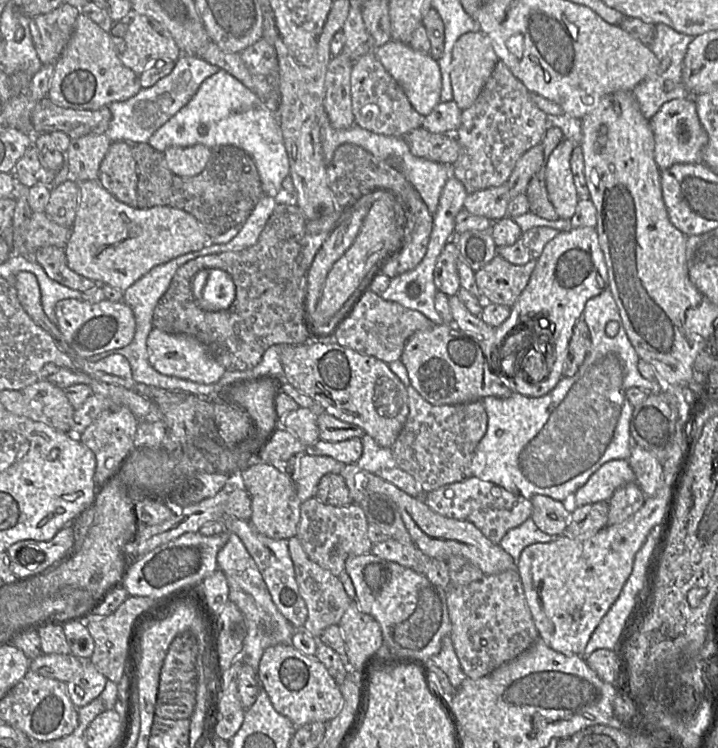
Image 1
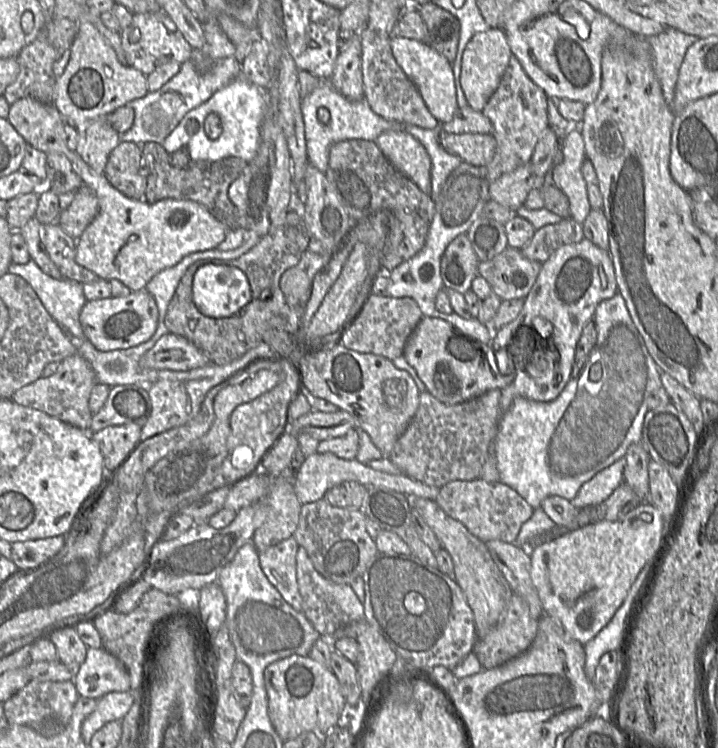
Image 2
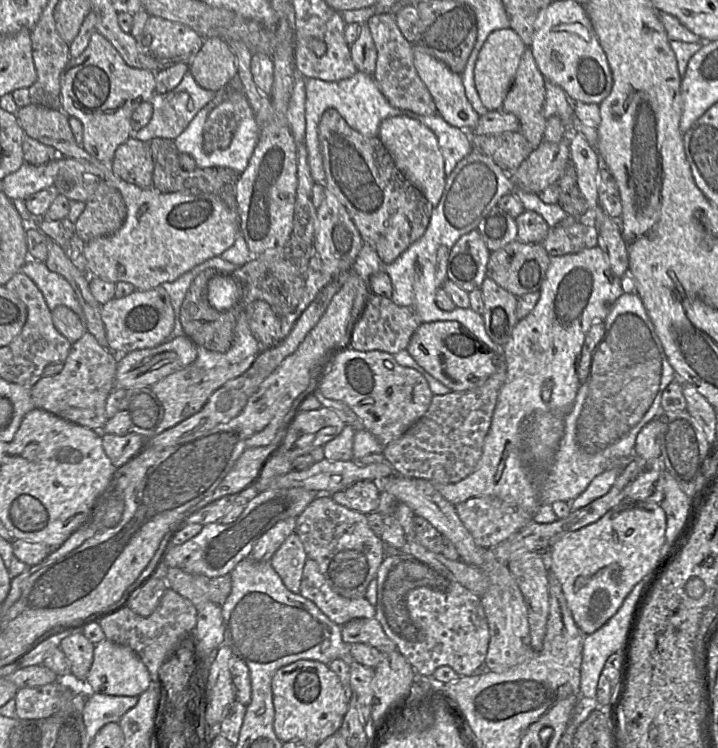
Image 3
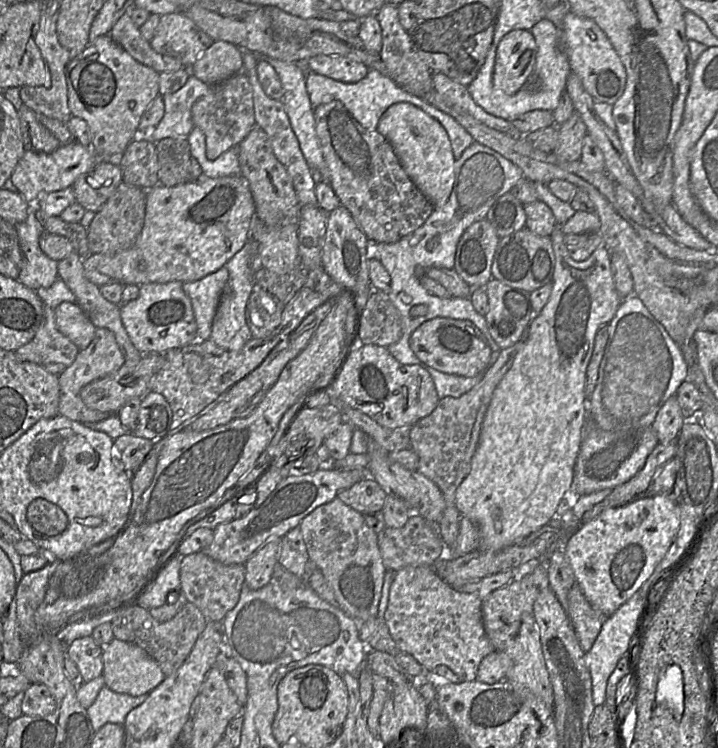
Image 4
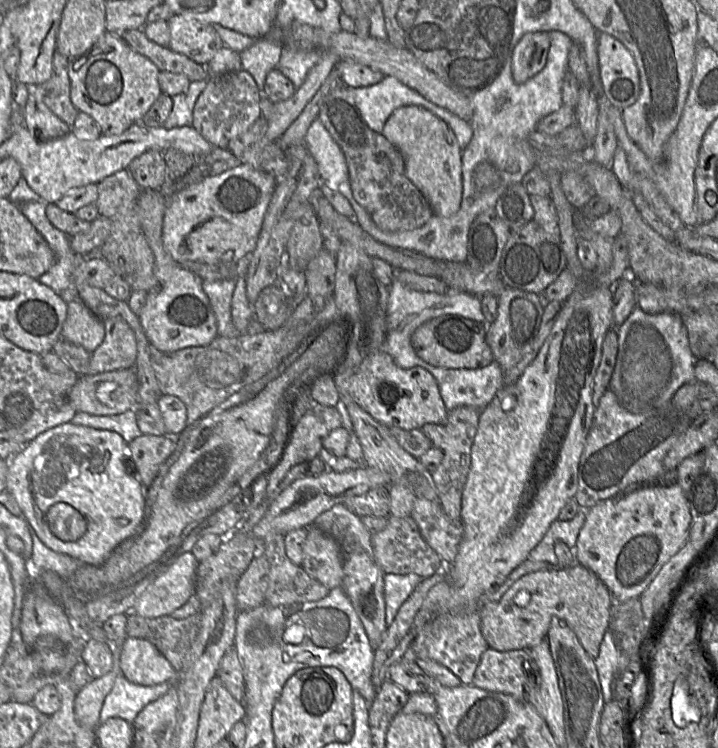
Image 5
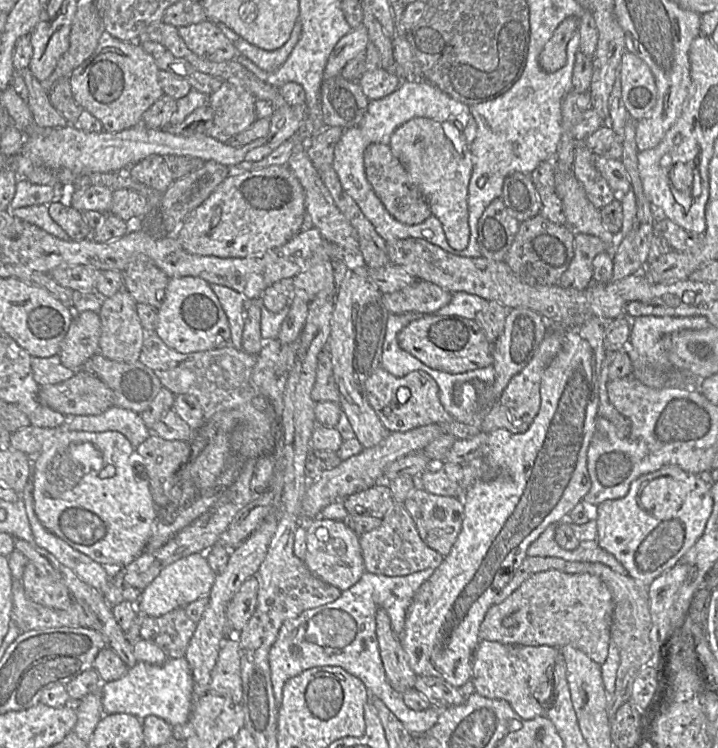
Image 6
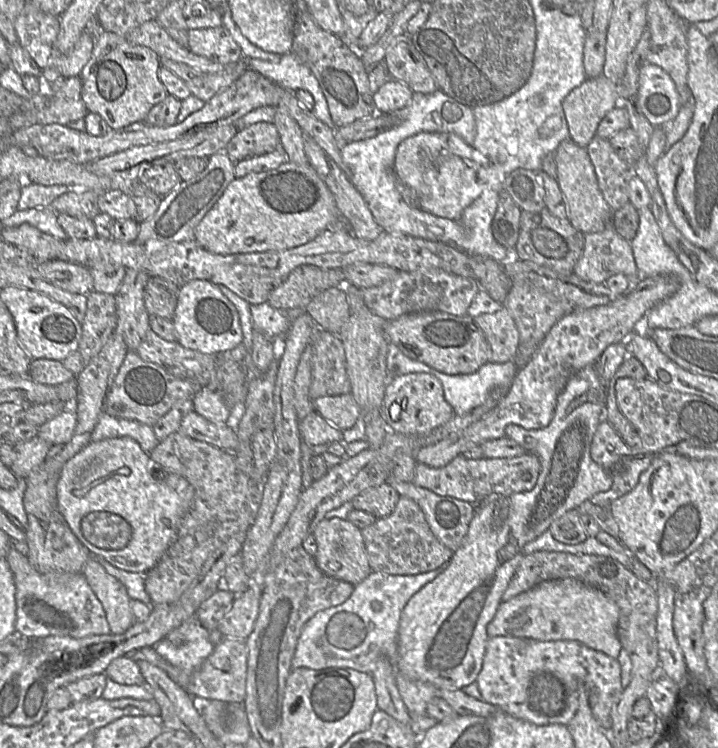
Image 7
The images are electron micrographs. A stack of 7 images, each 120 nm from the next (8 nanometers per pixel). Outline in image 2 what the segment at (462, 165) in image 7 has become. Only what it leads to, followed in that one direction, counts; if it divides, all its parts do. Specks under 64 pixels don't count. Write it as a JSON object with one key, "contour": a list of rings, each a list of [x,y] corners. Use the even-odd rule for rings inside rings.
{"contour":[[[386,131],[379,135],[376,144],[400,173],[430,196],[431,159],[417,139],[402,131]]]}

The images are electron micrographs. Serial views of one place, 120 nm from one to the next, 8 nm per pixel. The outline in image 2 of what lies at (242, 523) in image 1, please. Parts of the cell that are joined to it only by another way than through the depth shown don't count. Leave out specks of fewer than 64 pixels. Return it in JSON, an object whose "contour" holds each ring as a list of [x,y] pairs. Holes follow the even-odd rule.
{"contour":[[[291,536],[265,550],[258,550],[259,563],[269,582],[283,599],[297,611],[302,611],[298,589],[296,555],[299,544]]]}

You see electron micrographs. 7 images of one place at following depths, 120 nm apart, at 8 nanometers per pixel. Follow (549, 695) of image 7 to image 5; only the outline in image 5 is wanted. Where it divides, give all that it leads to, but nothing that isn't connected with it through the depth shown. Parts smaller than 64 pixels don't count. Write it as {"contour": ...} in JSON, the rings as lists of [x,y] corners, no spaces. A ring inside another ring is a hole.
{"contour":[[[490,647],[482,654],[472,685],[509,694],[527,702],[527,693],[540,683],[538,668],[528,649],[500,652]]]}

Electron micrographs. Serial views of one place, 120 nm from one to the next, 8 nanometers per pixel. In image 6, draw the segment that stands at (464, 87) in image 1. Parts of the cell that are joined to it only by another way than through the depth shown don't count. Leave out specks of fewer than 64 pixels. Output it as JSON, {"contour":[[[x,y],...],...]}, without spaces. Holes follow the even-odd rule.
{"contour":[[[574,16],[561,22],[539,54],[538,62],[542,70],[548,73],[554,72],[565,64],[566,46],[577,32],[578,26],[579,18]]]}

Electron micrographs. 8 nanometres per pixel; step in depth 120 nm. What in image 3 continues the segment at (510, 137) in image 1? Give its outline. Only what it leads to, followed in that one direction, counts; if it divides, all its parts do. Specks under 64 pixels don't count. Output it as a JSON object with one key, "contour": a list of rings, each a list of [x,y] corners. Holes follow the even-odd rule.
{"contour":[[[527,48],[500,110],[517,117],[518,132],[533,149],[543,142],[546,126],[546,119],[542,114],[545,93],[545,78],[537,67],[531,50]]]}

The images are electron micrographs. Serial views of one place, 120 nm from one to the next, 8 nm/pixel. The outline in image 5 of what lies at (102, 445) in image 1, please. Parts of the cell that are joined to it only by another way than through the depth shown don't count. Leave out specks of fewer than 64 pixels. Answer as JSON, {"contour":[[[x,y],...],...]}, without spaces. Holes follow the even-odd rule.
{"contour":[[[142,434],[128,443],[128,464],[131,461],[134,463],[134,468],[131,466],[132,474],[136,473],[136,477],[140,480],[145,488],[148,488],[156,478],[162,464],[171,456],[176,449],[175,436],[155,436]]]}

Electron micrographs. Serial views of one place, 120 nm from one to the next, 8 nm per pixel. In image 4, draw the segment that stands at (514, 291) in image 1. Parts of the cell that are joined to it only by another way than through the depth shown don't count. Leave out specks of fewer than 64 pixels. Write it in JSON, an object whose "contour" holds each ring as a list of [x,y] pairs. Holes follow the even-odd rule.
{"contour":[[[524,228],[500,239],[492,263],[492,278],[513,288],[533,292],[552,283],[555,254],[551,236],[540,236]]]}

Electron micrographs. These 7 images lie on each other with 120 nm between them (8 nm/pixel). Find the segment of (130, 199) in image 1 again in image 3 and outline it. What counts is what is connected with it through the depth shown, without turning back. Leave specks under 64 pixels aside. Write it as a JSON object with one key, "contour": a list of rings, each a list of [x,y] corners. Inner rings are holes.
{"contour":[[[131,137],[115,151],[110,168],[119,179],[140,188],[150,188],[153,182],[153,160],[145,143]]]}

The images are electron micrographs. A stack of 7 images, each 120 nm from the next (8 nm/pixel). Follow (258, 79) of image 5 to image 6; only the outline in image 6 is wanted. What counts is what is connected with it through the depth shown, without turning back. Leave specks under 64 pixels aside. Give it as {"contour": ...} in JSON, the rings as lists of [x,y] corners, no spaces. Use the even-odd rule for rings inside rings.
{"contour":[[[297,20],[289,40],[280,48],[268,51],[254,46],[242,38],[233,43],[238,55],[246,57],[265,72],[272,72],[278,69],[289,57],[292,50],[299,41],[302,32],[302,25]]]}

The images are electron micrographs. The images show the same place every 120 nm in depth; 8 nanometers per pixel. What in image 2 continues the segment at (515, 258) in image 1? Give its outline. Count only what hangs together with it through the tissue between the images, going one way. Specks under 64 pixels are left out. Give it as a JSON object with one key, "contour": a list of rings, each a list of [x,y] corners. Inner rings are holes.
{"contour":[[[572,218],[536,229],[532,239],[520,249],[523,256],[540,263],[545,262],[558,248],[584,239],[582,224]]]}

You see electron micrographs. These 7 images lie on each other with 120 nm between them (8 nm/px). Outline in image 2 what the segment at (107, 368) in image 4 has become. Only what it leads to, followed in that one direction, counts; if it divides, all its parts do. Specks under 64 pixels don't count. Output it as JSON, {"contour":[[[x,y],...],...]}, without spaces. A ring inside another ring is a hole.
{"contour":[[[75,353],[60,362],[55,374],[48,378],[40,377],[20,388],[11,396],[11,400],[24,407],[44,412],[82,431],[89,431],[93,416],[89,409],[89,397],[96,384],[96,375],[89,362]]]}

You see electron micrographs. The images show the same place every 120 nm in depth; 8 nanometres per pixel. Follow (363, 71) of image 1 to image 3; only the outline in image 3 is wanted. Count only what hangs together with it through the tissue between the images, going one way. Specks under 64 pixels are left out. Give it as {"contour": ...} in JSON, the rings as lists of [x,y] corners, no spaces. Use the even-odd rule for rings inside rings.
{"contour":[[[395,14],[374,15],[366,22],[366,25],[369,27],[377,49],[376,68],[372,76],[388,102],[393,107],[410,110],[419,115],[435,115],[438,113],[431,93],[415,68],[414,43],[407,41],[401,33]]]}

